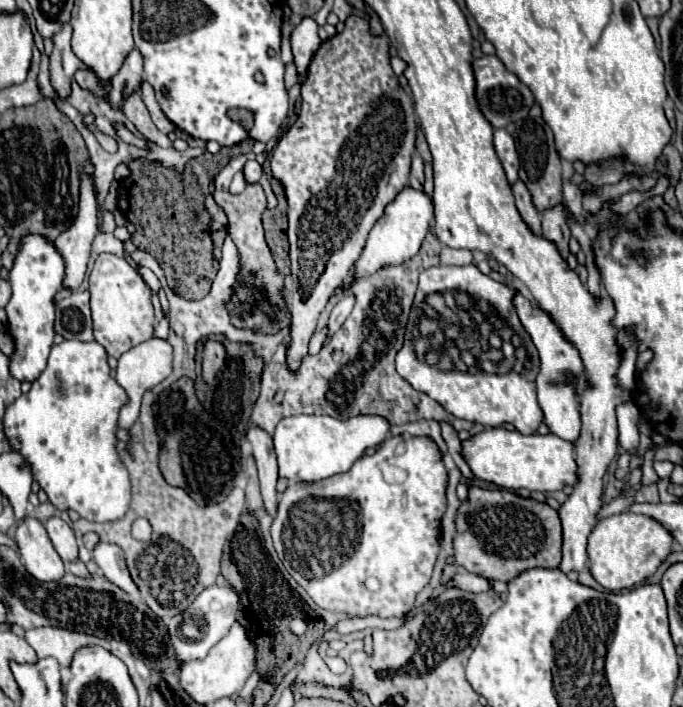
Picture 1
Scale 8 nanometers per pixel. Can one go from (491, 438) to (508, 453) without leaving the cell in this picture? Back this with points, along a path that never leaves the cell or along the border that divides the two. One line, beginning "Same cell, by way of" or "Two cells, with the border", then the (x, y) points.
Same cell, by way of (497, 449)

